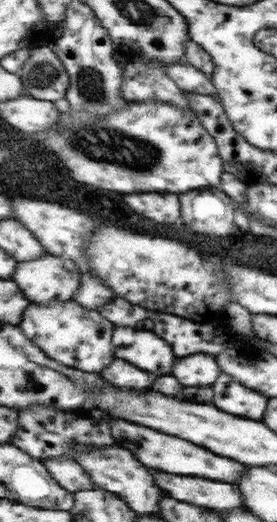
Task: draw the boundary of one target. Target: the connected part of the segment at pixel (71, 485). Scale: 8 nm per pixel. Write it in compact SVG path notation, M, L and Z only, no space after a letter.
M53 457L44 459L44 465L52 473L52 477L69 492L85 489L97 489L86 470L73 458Z

